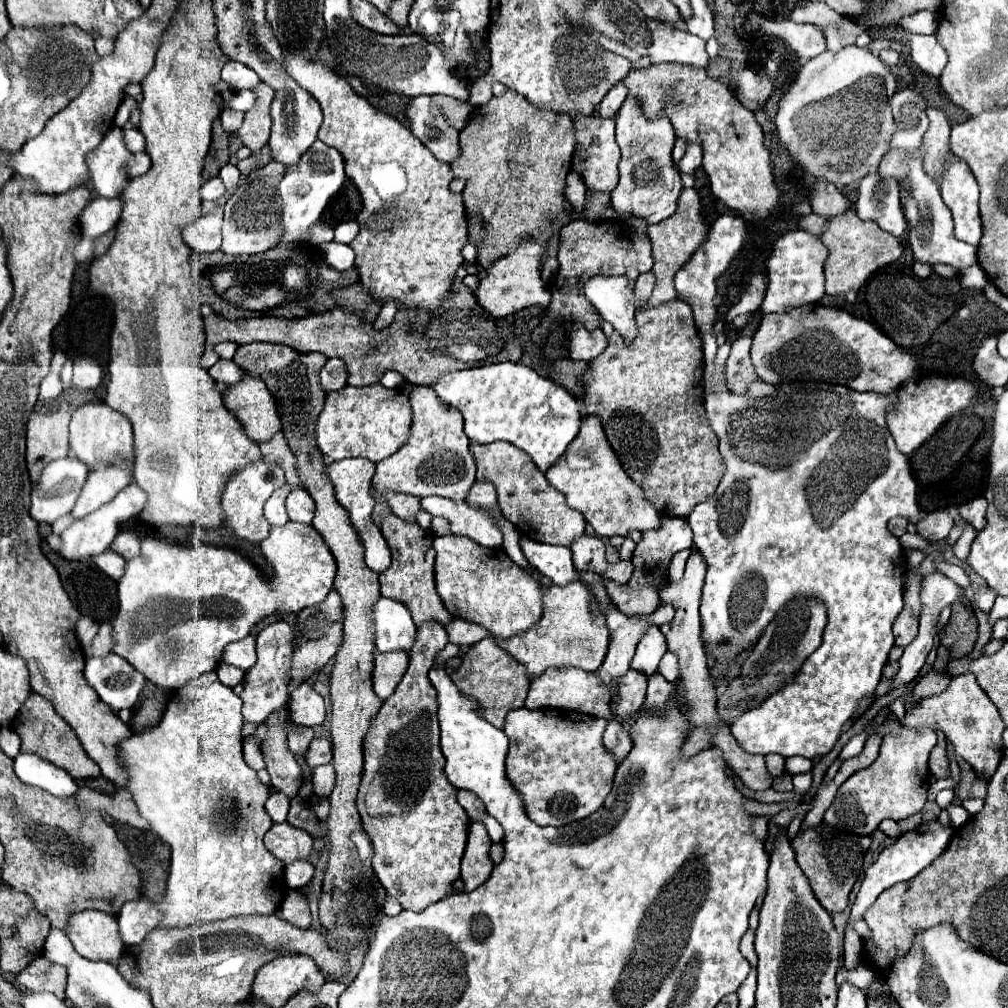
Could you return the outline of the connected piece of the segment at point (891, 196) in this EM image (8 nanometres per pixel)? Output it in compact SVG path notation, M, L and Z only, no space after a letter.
M868 173L858 187L856 213L860 219L876 221L878 227L894 237L906 231L906 219L900 205L900 187L896 179L882 179L878 173Z

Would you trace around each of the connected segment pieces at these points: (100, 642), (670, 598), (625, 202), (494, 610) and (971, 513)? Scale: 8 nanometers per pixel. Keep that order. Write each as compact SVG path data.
M102 623L100 625L100 631L98 631L98 635L92 639L92 645L84 651L86 653L86 657L98 657L98 655L108 655L110 651L112 651L112 645L114 645L114 641L112 641L112 627L110 627L110 623Z
M694 551L686 561L682 581L680 583L668 583L660 591L660 599L666 603L672 603L676 609L676 615L672 619L672 627L666 635L666 641L668 641L668 649L674 651L680 659L678 661L680 663L680 679L684 681L684 687L686 687L686 713L688 713L692 725L712 725L718 721L716 687L710 681L710 673L708 673L708 665L706 665L706 653L704 653L704 647L700 641L698 607L700 607L704 575L706 575L706 561L700 555L700 551Z
M626 99L616 113L616 143L622 151L618 169L620 181L616 189L610 193L612 207L618 215L646 219L646 223L660 223L676 211L676 199L682 191L682 181L678 167L672 163L672 147L674 147L674 129L670 121L646 121L636 101Z
M460 535L436 537L434 549L436 591L452 617L478 623L498 639L510 639L536 625L542 615L540 583L526 569L518 567L504 549L488 549Z
M976 497L974 501L968 501L966 505L960 507L960 517L964 519L964 523L972 525L976 531L982 531L986 525L986 499L984 497Z

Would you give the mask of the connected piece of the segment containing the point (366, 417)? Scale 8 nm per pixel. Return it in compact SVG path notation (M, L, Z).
M380 383L368 387L346 385L342 391L328 393L326 405L318 417L316 441L328 461L346 457L366 457L378 463L396 453L406 441L412 425L412 409L402 387L386 389Z

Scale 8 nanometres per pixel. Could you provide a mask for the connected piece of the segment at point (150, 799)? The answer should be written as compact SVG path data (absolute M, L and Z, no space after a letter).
M212 681L208 693L228 693L228 725L220 727L218 721L218 731L212 729L208 739L190 745L178 739L174 747L162 747L156 725L120 745L122 763L130 775L128 791L140 815L172 849L166 895L154 903L164 917L160 929L234 915L272 915L286 895L282 863L262 845L262 837L272 827L264 811L270 791L242 759L242 699L218 683Z

